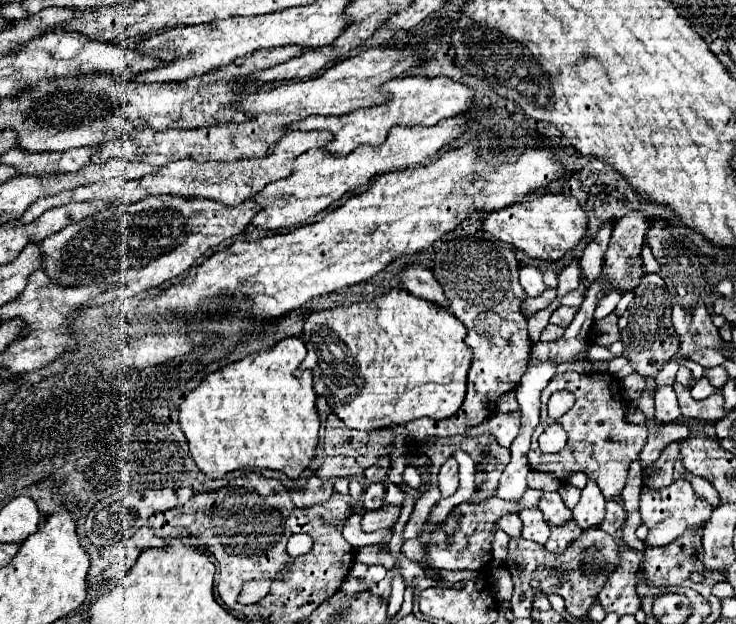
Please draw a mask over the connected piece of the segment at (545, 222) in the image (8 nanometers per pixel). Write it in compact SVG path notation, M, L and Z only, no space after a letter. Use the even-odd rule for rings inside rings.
M546 193L536 197L524 205L512 205L508 209L484 213L484 229L492 233L496 239L510 243L512 247L526 253L530 259L540 261L558 261L566 251L574 249L580 239L586 237L588 217L582 211L580 203L568 195L552 195Z

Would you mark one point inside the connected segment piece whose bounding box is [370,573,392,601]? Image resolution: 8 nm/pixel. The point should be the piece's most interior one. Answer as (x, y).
(382, 589)

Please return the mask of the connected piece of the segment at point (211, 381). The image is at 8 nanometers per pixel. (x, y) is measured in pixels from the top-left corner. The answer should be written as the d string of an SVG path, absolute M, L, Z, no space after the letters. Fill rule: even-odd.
M286 337L264 353L248 355L242 361L210 373L180 405L182 431L188 439L190 453L198 469L210 479L222 479L224 473L244 467L266 467L282 471L290 479L298 479L316 457L320 419L316 411L316 393L312 373L300 369L306 357L306 347L298 337Z

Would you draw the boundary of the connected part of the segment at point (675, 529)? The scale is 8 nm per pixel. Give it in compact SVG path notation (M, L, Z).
M674 481L672 485L662 489L650 489L644 485L640 491L640 515L642 523L648 527L646 545L668 545L686 531L702 531L702 525L710 519L712 509L714 507L710 503L694 493L688 481Z

